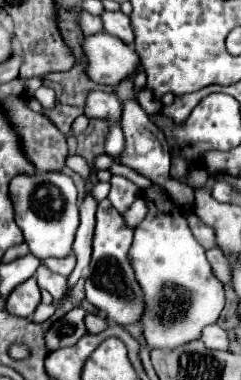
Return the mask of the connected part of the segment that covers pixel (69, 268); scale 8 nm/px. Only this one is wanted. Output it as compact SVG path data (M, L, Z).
M69 254L65 258L47 258L47 260L43 260L43 264L47 264L53 272L68 277L75 268L75 256Z

